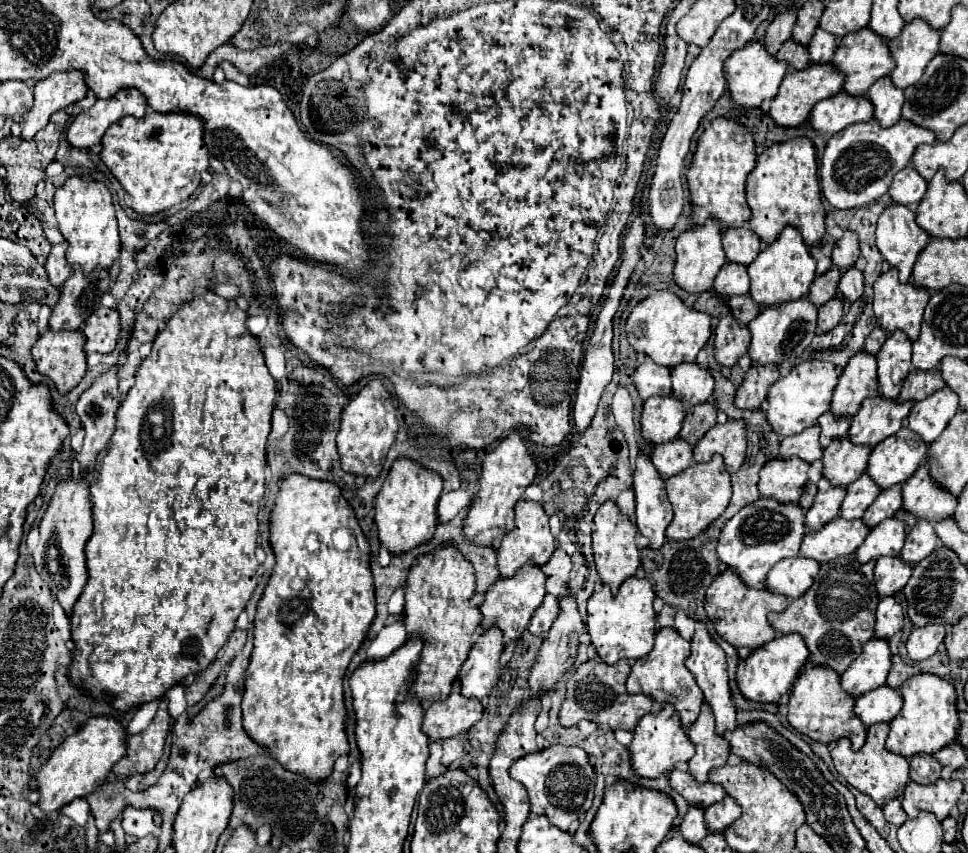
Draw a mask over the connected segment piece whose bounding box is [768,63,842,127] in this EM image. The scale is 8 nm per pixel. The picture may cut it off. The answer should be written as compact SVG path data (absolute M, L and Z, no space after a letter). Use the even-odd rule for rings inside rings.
M830 63L828 65L810 65L802 73L794 73L794 69L792 69L782 79L782 85L778 89L778 95L772 99L772 107L770 107L768 115L772 117L772 121L778 127L798 127L800 123L806 121L806 117L810 115L810 109L818 101L828 99L840 91L842 91L842 73L838 73Z

